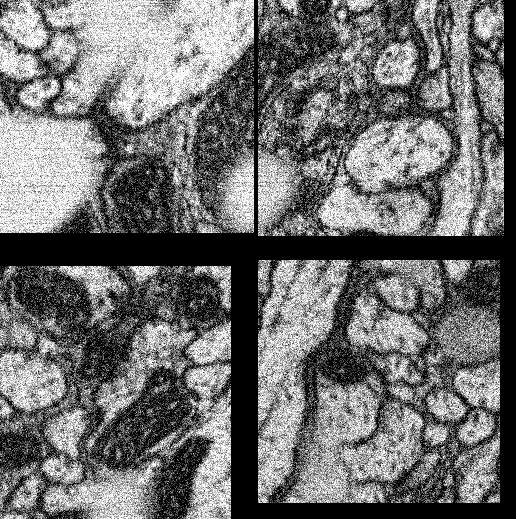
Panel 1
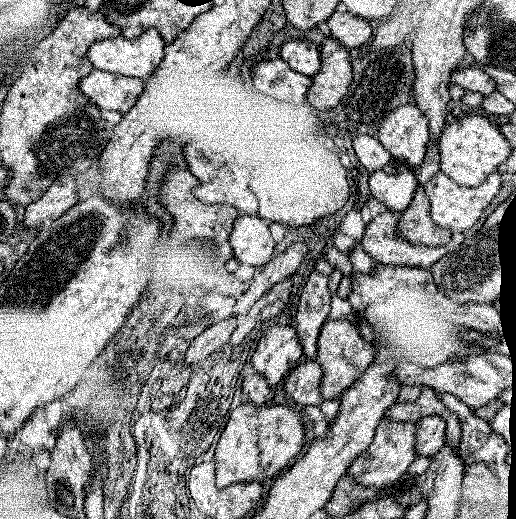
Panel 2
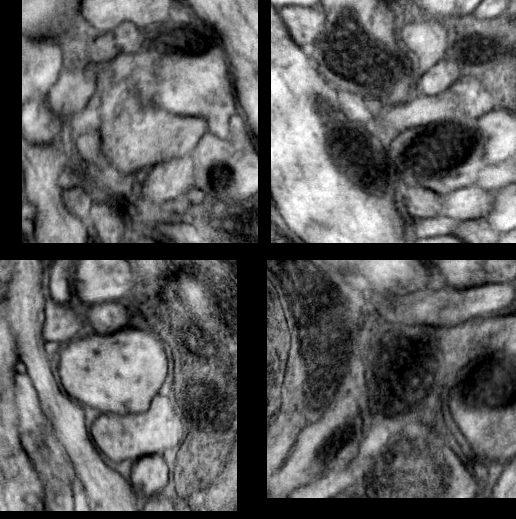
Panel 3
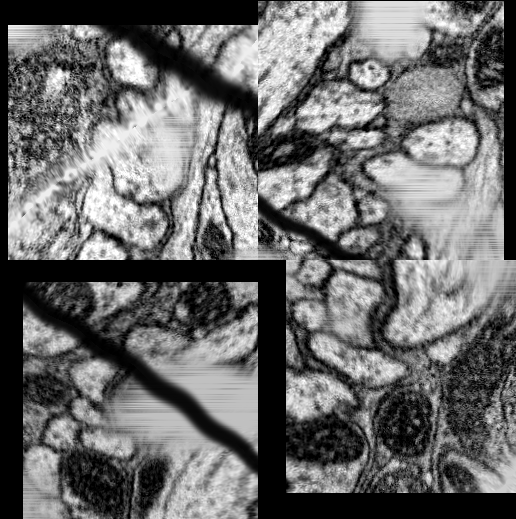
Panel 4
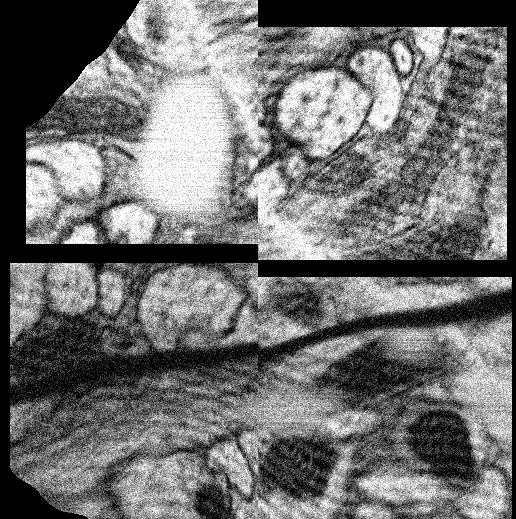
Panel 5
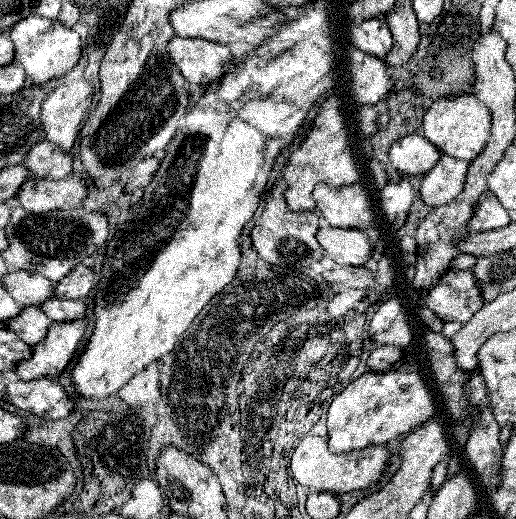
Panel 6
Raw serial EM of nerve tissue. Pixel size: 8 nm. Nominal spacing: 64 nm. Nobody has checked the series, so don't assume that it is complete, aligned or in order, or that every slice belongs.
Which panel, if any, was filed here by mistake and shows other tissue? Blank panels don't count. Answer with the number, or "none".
none

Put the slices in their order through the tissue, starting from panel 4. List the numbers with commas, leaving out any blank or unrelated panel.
4, 3, 1, 6, 5, 2

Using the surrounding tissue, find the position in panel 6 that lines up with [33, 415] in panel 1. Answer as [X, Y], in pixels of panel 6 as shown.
[46, 90]

